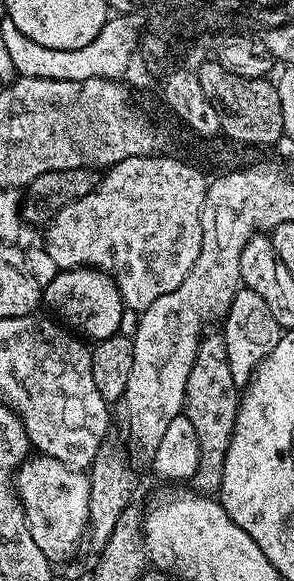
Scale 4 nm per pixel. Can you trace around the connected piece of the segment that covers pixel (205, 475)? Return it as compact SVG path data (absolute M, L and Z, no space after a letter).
M218 332L208 333L203 333L198 339L195 362L187 378L184 413L192 422L196 440L199 441L199 466L192 479L193 489L197 493L214 496L219 493L222 486L224 456L234 431L234 420L238 415L240 390L233 382L223 335Z

